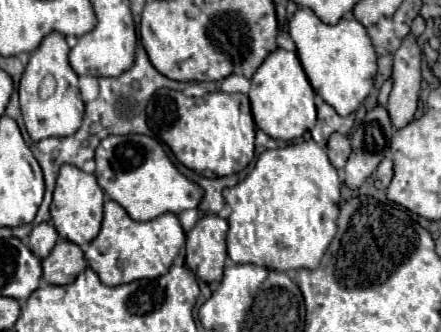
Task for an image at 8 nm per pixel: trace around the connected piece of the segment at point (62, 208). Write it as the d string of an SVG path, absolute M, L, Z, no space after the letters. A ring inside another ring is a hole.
M63 164L57 176L53 202L51 202L51 220L63 240L71 240L75 244L89 244L101 230L103 220L103 188L99 186L95 174L87 174L77 166Z

